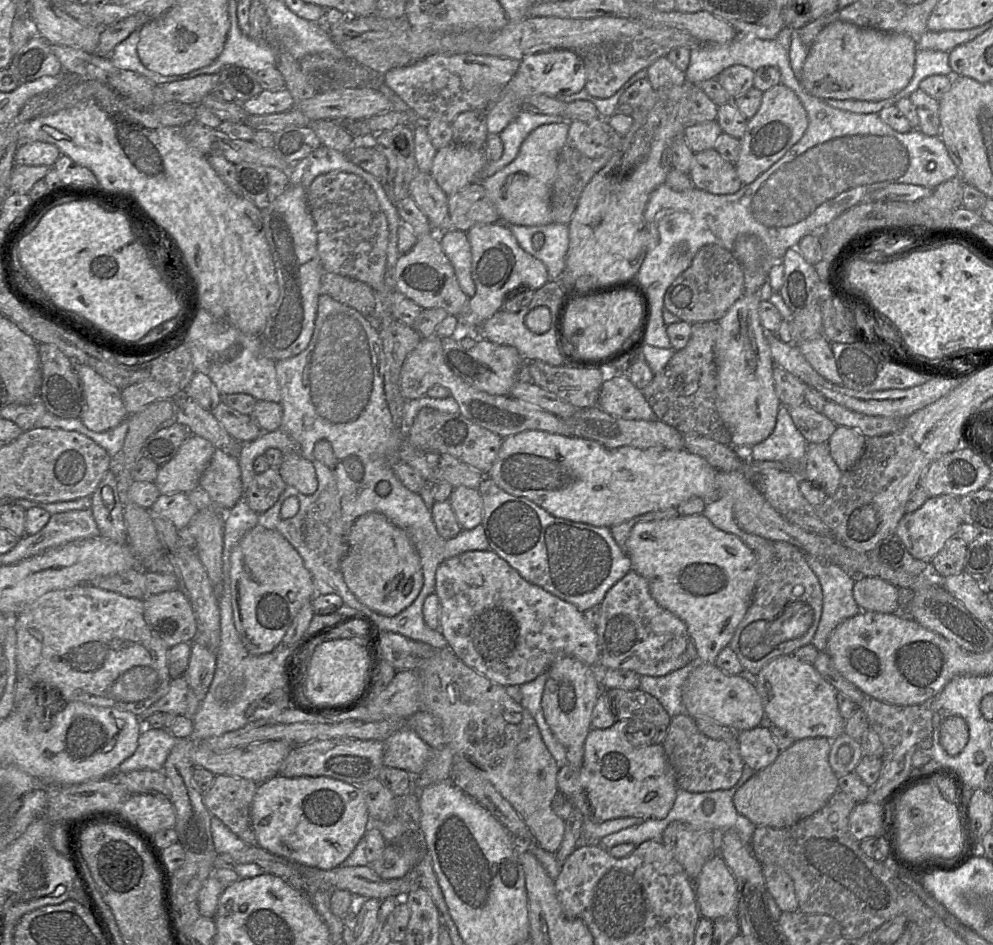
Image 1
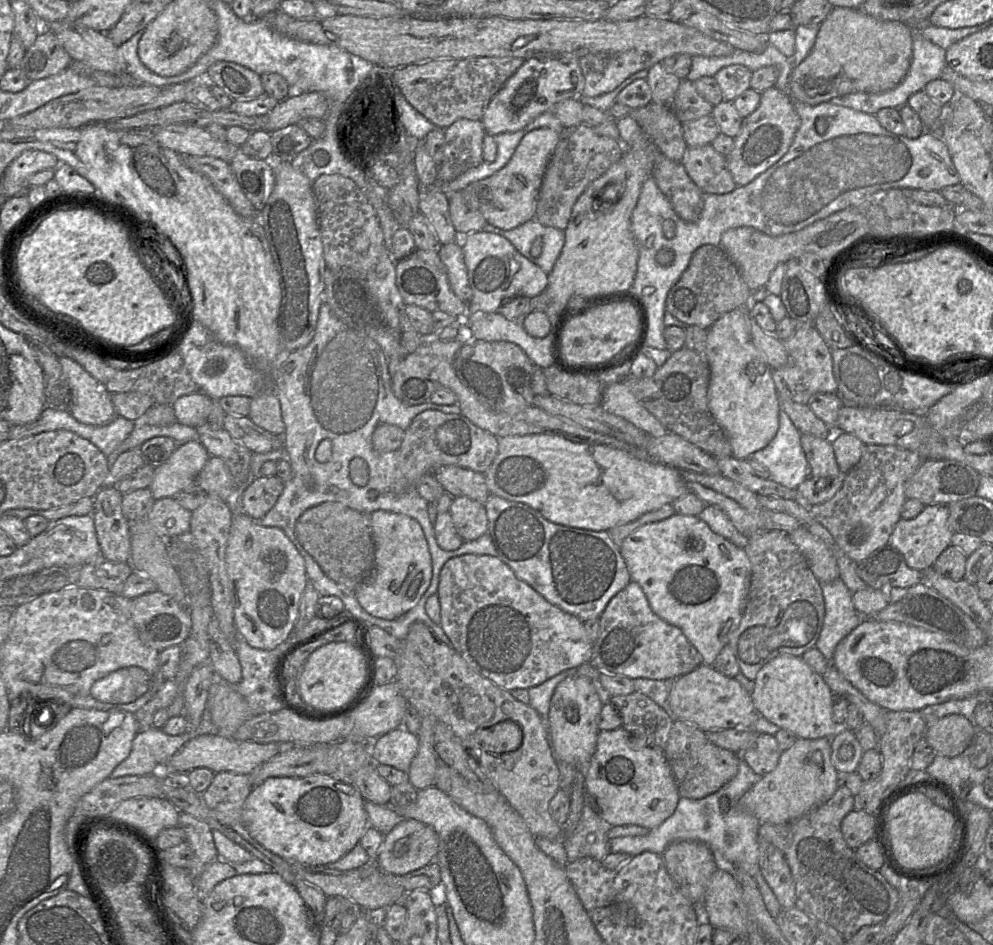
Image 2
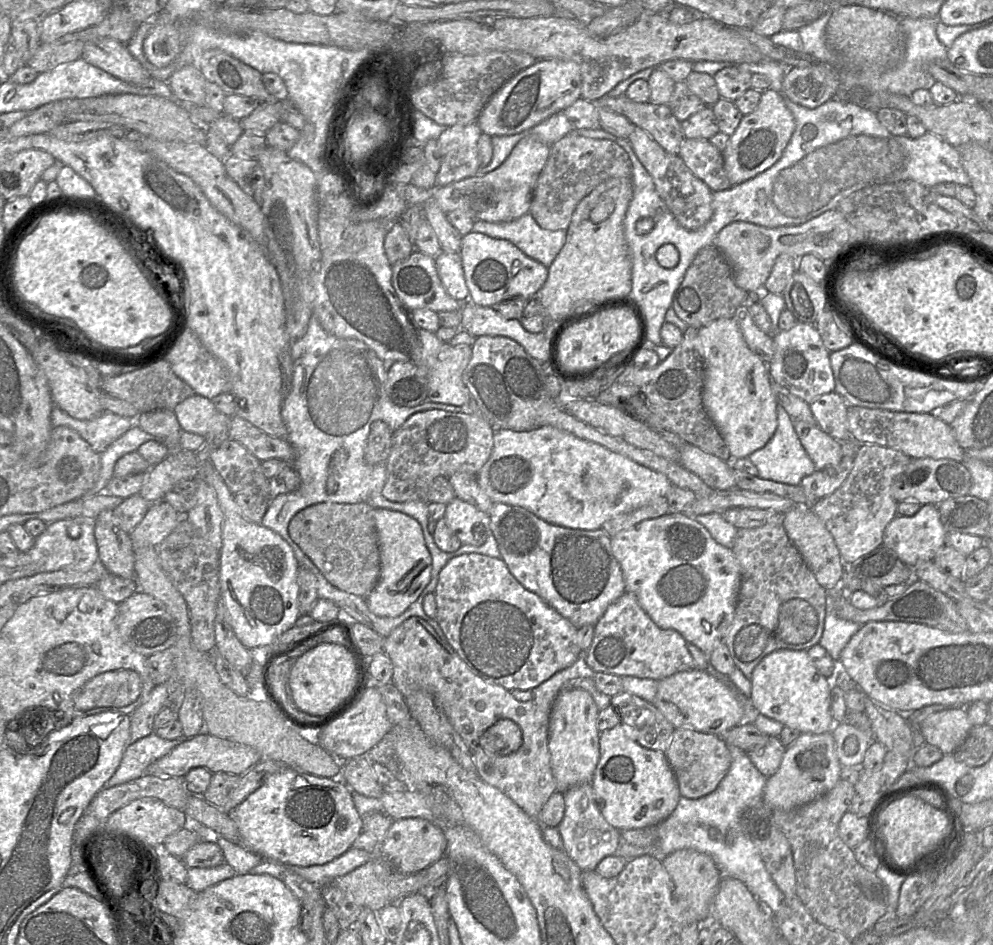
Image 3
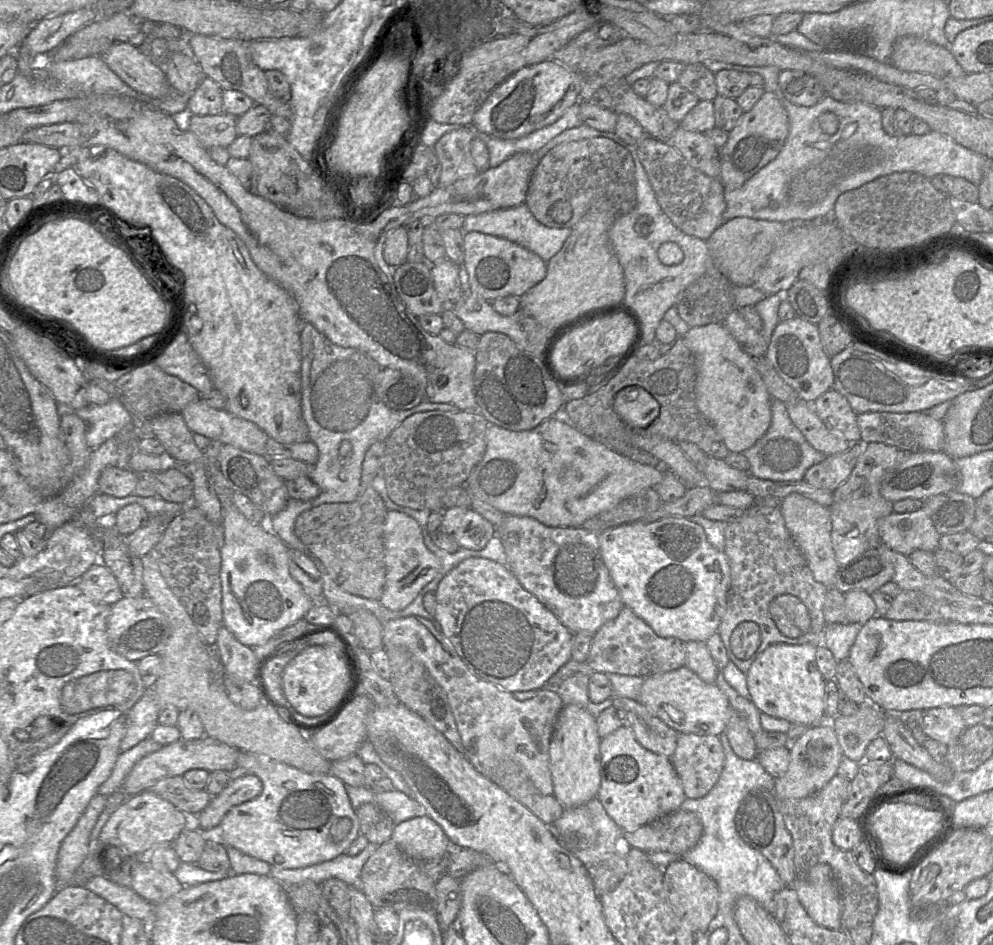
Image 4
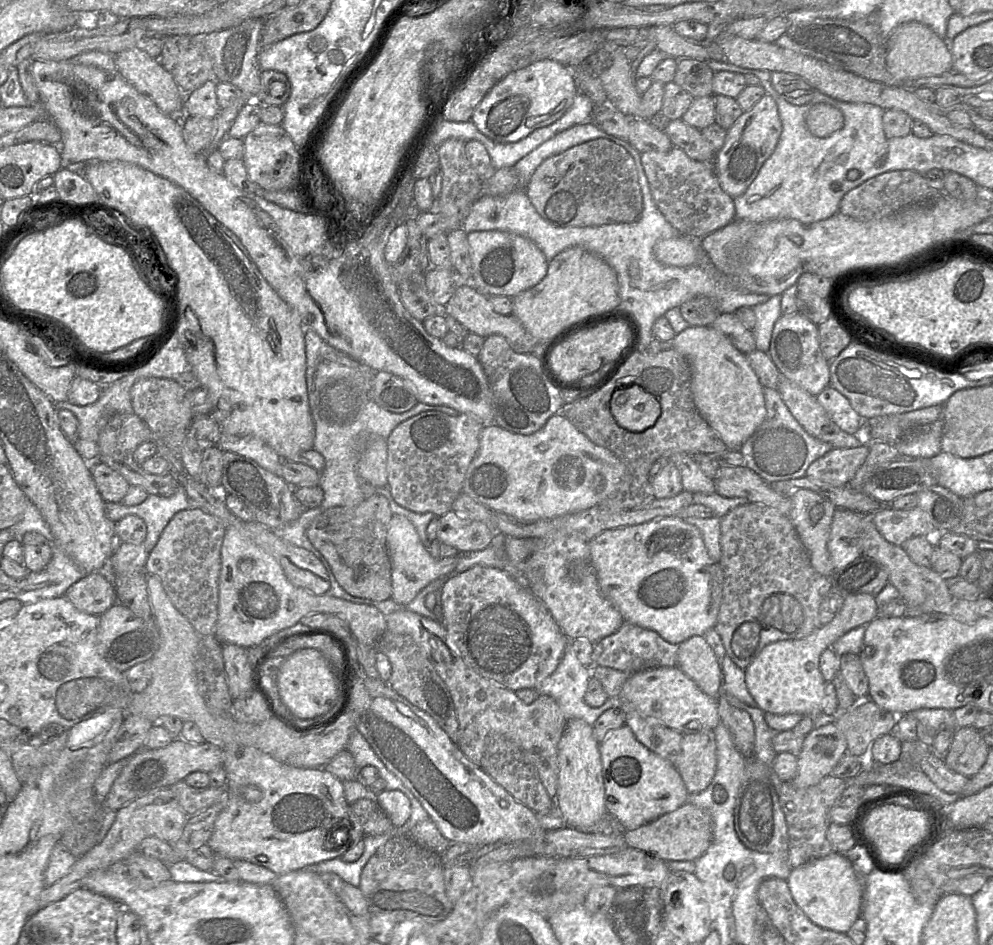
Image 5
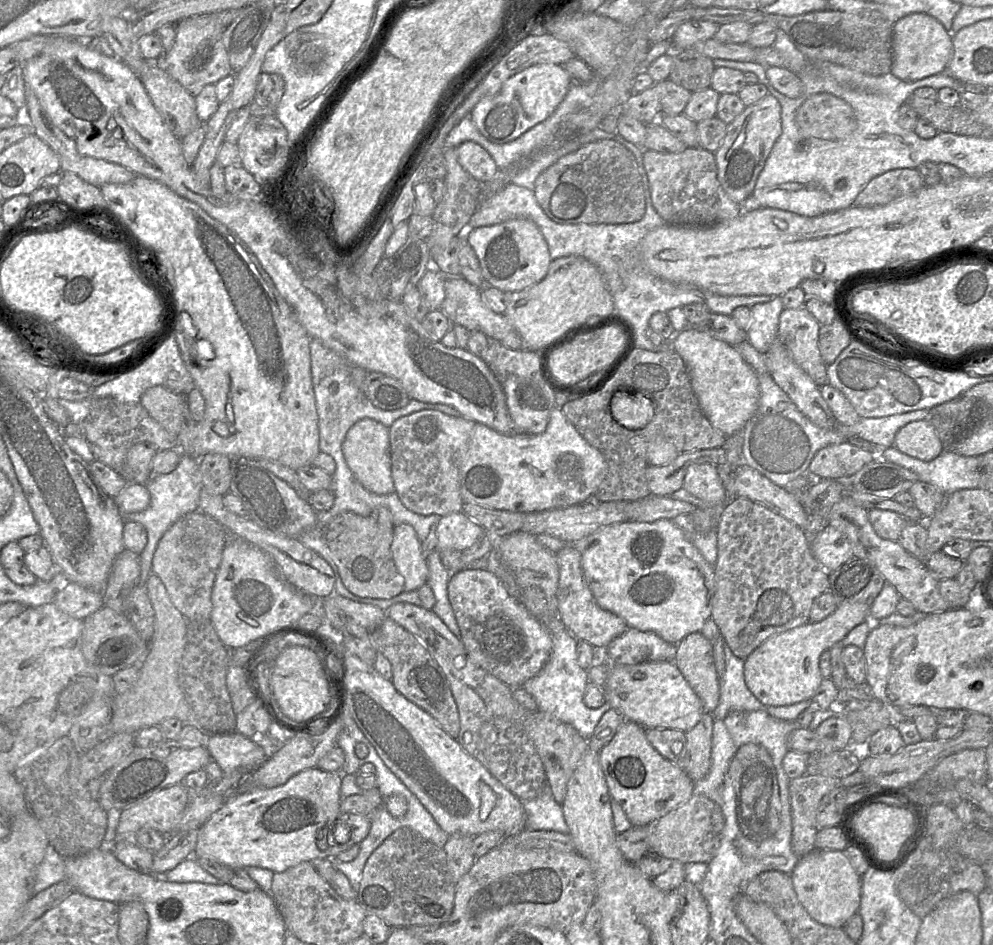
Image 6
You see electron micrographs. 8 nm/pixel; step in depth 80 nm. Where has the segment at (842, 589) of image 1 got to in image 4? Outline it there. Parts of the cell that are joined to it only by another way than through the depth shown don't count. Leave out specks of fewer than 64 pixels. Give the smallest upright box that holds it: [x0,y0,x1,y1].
[822,622,864,661]

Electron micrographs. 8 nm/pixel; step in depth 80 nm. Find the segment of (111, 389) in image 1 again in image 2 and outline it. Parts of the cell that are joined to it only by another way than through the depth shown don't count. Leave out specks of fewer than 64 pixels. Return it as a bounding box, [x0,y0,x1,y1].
[59,358,117,425]

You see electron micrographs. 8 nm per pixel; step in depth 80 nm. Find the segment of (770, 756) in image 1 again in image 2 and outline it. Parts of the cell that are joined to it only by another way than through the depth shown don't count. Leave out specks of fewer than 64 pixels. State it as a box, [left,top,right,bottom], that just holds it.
[741,734,782,776]

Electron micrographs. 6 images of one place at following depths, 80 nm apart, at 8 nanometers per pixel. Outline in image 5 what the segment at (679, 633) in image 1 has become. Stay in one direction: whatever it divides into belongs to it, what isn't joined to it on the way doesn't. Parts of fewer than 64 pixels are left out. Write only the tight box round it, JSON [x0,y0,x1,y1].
[593,620,679,673]

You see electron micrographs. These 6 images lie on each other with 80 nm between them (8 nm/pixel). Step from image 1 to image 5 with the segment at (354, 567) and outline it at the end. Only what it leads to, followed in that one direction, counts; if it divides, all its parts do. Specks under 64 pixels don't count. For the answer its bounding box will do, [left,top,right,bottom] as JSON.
[387,514,459,604]

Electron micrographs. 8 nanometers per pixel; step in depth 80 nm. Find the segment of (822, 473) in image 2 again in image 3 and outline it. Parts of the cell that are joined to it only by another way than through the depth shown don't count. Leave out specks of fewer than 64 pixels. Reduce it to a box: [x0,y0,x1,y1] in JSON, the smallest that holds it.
[793,420,842,470]

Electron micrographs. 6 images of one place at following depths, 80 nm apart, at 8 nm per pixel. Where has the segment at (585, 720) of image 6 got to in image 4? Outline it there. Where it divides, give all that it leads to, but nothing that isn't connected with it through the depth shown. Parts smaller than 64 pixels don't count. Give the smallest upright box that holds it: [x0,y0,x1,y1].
[555,674,612,718]

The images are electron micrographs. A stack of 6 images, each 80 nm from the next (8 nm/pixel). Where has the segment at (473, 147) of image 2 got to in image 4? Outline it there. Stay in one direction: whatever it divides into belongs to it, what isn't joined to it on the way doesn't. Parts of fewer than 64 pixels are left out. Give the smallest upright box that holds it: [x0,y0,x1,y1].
[434,126,479,187]

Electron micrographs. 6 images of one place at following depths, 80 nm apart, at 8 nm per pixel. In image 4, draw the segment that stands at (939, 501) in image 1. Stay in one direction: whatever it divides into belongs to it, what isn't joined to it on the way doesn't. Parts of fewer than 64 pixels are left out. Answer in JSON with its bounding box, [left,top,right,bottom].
[877,509,940,555]

